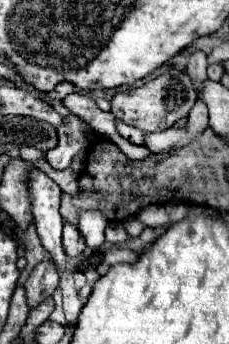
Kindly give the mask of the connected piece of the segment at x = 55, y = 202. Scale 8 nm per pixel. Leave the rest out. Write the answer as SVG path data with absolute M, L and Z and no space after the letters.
M31 168L27 186L31 198L31 212L41 246L51 254L55 262L63 264L67 256L61 244L61 230L63 230L63 218L59 214L61 188L37 168Z

